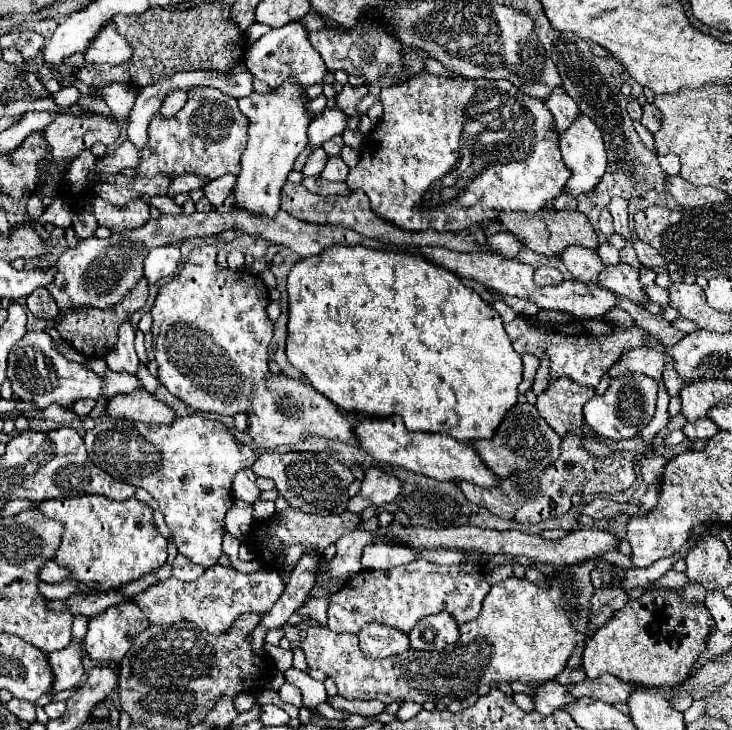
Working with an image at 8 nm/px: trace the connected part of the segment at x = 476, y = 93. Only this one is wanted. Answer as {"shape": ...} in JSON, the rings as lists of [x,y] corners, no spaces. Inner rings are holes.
{"shape":[[[427,71],[415,75],[413,79],[409,79],[407,83],[399,83],[399,85],[389,85],[381,89],[379,101],[383,105],[383,117],[381,123],[375,125],[375,129],[371,131],[371,141],[363,143],[361,149],[361,161],[355,169],[349,171],[347,175],[347,185],[349,189],[361,189],[369,201],[371,201],[371,209],[375,211],[377,217],[393,223],[399,229],[417,233],[417,231],[451,231],[451,233],[459,233],[463,229],[469,229],[471,223],[475,225],[489,225],[489,223],[497,223],[499,221],[499,213],[495,211],[523,211],[523,213],[537,213],[543,207],[547,207],[549,201],[553,201],[559,193],[561,193],[561,185],[565,185],[567,177],[569,177],[569,169],[565,169],[565,165],[561,165],[561,153],[557,149],[557,133],[553,131],[553,117],[549,115],[549,109],[545,105],[545,101],[533,101],[533,97],[525,97],[523,93],[517,93],[517,89],[513,89],[513,85],[509,85],[509,81],[501,79],[501,81],[493,81],[493,79],[443,79],[439,75],[431,75]]]}

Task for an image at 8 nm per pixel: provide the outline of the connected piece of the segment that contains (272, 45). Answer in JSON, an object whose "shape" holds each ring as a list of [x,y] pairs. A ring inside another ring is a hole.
{"shape":[[[293,21],[293,25],[285,25],[281,29],[273,29],[267,35],[263,35],[259,41],[253,43],[253,47],[245,53],[245,67],[253,73],[255,79],[265,81],[271,89],[281,87],[289,77],[293,77],[299,85],[309,87],[315,83],[323,83],[327,69],[325,63],[321,61],[321,55],[313,49],[313,45],[309,45],[309,31]]]}

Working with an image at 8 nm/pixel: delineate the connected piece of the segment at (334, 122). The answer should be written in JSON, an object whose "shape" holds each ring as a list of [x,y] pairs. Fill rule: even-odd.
{"shape":[[[337,107],[333,109],[325,109],[319,117],[315,117],[309,125],[307,131],[307,139],[309,139],[309,147],[315,151],[319,149],[325,141],[329,141],[335,135],[341,135],[345,131],[345,123],[347,123],[347,115],[343,111],[339,111]]]}

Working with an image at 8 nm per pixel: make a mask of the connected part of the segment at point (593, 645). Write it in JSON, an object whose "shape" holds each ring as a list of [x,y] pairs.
{"shape":[[[651,589],[645,591],[641,597],[627,601],[627,605],[613,613],[613,617],[595,631],[595,635],[587,641],[583,653],[583,669],[589,679],[595,679],[603,673],[611,673],[621,677],[623,681],[633,681],[647,687],[673,687],[685,679],[691,665],[697,657],[705,651],[705,637],[713,627],[711,615],[707,607],[687,603],[677,591],[673,589]]]}

